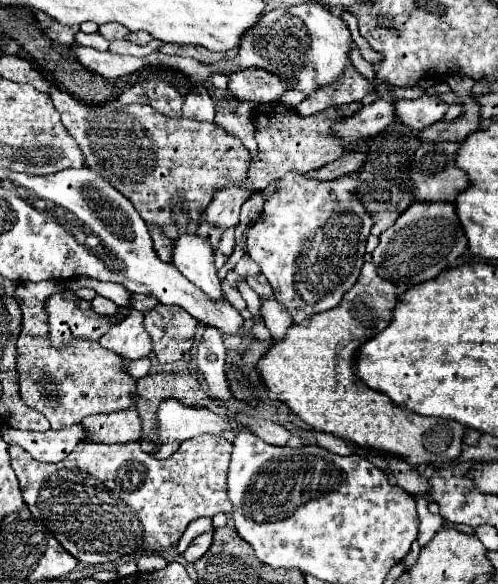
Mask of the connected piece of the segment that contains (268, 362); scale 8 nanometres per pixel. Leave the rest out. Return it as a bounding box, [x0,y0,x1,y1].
[257,261,465,465]

